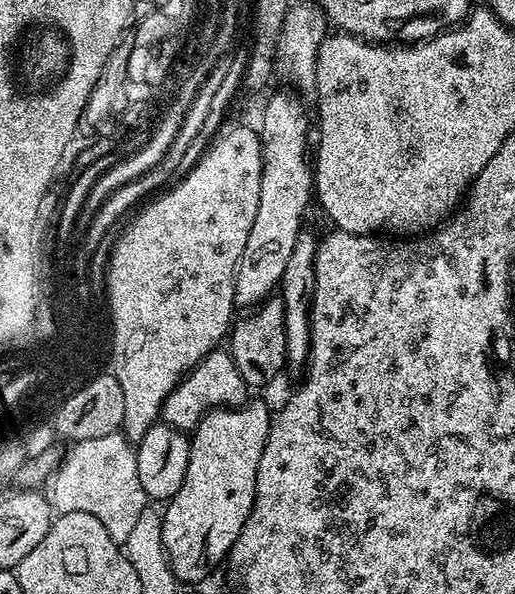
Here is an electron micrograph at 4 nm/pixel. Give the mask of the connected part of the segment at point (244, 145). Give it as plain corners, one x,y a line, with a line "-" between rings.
243,123
237,126
237,129
222,134
205,151
200,165
183,174
184,181
177,180
167,191
149,200
127,222
129,225
125,227
124,234
117,239
112,254
106,257
106,288
113,303
110,372
121,383
124,401
122,432
132,443
140,442
146,431
160,421
166,395
174,391
176,384
206,354
221,344
223,337
225,340
229,336
234,324
232,309
236,299
236,268
242,259
246,239
250,239
254,215
258,215
264,163
259,132

